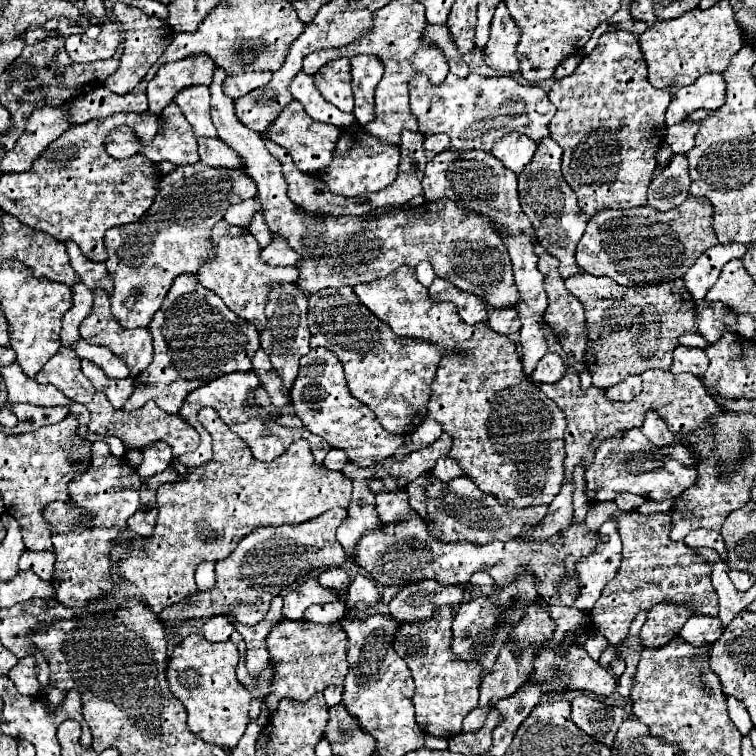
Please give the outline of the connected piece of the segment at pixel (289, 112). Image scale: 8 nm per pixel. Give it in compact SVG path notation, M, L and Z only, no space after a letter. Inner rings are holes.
M291 101L279 113L279 117L273 121L273 125L269 127L269 137L271 137L271 141L275 141L277 145L285 147L291 153L299 171L313 175L319 169L327 169L327 165L331 165L333 151L335 151L335 141L339 139L339 129L335 125L313 121L305 113L303 105L299 105L299 101Z

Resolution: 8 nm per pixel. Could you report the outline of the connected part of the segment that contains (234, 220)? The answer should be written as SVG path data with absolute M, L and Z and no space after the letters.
M247 199L247 201L241 201L237 205L231 205L225 213L225 221L229 225L239 225L239 227L247 227L251 223L251 217L261 211L261 205L259 205L259 199Z

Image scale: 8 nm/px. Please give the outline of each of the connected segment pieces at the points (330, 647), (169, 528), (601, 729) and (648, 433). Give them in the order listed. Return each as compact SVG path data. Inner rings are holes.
M279 621L273 625L271 633L267 635L267 651L273 663L273 679L271 679L271 693L265 699L269 717L273 717L277 703L283 697L295 701L307 701L311 695L323 691L327 685L341 685L347 675L347 659L345 659L347 635L339 627L333 625L319 625L307 621Z
M203 407L199 411L199 421L213 437L213 459L203 467L191 469L185 481L165 483L157 489L159 519L153 535L137 539L129 547L129 555L121 559L117 567L121 577L137 583L153 613L161 613L165 607L171 607L195 595L195 591L199 591L195 585L197 565L203 561L221 561L223 557L229 557L239 541L257 527L301 525L313 517L319 517L331 507L347 509L351 503L351 479L347 479L341 471L331 471L323 463L317 463L305 437L293 441L289 449L275 461L261 463L251 455L251 449L243 443L243 439L239 439L215 413L215 409Z
M577 693L571 701L571 719L573 723L591 735L595 741L611 747L619 725L627 719L627 711L621 707L611 707L593 699L585 693Z
M647 413L641 431L655 445L669 445L675 439L675 435L671 433L671 429L667 429L667 423L663 421L663 417L659 417L659 413Z

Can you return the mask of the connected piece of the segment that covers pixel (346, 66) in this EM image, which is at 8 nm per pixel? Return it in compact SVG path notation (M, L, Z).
M347 57L329 61L313 75L315 85L325 101L333 103L341 111L353 111L353 95L351 95L351 63Z

